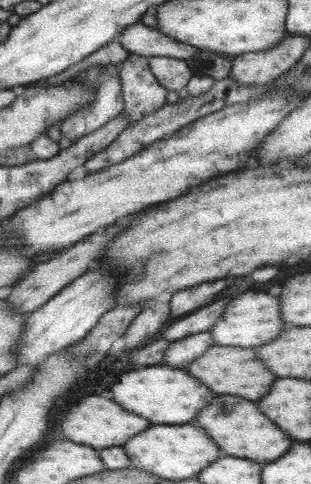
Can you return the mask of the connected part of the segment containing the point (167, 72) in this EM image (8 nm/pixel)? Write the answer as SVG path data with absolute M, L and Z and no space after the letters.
M155 56L150 59L152 69L164 87L180 94L186 94L189 83L195 76L190 63L174 57Z

